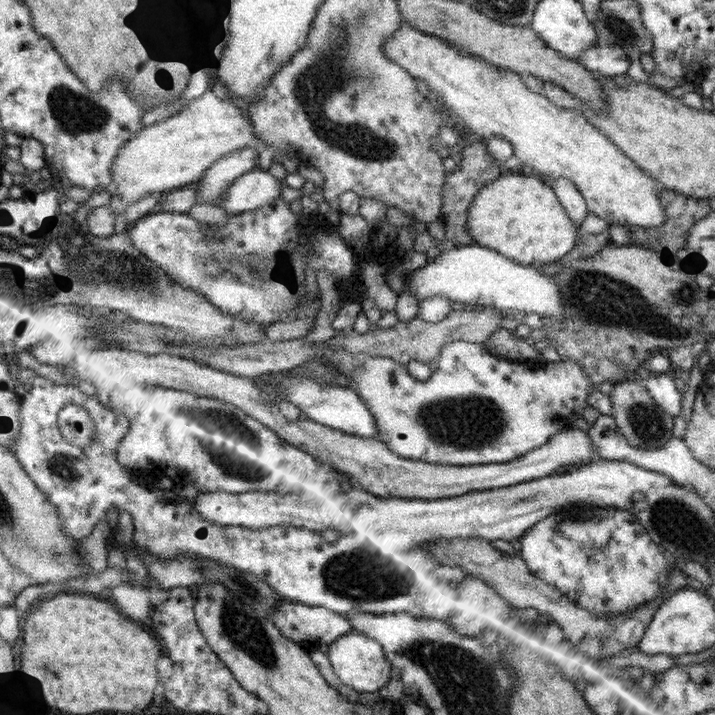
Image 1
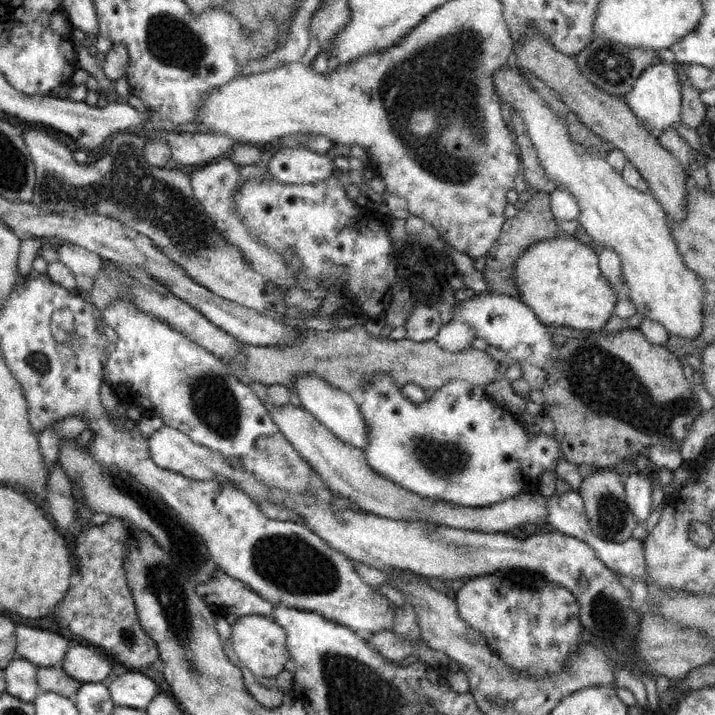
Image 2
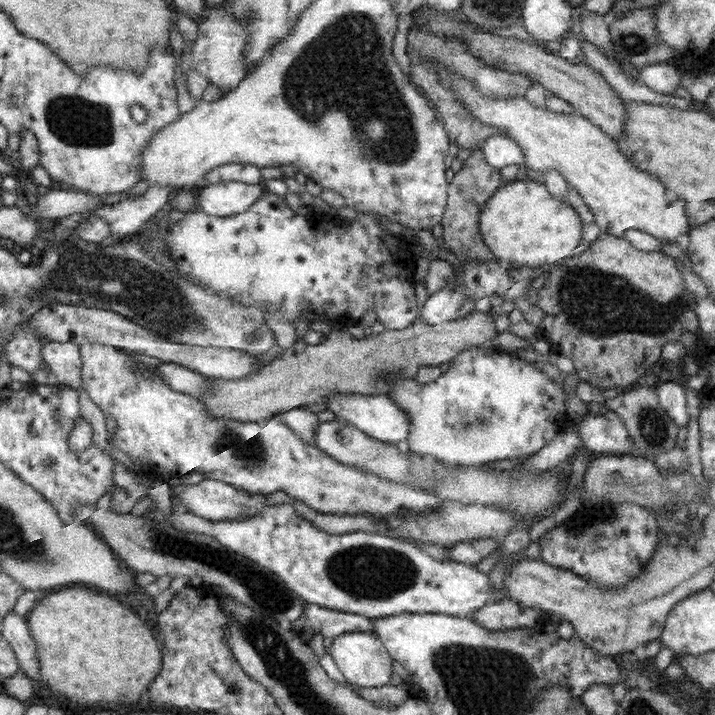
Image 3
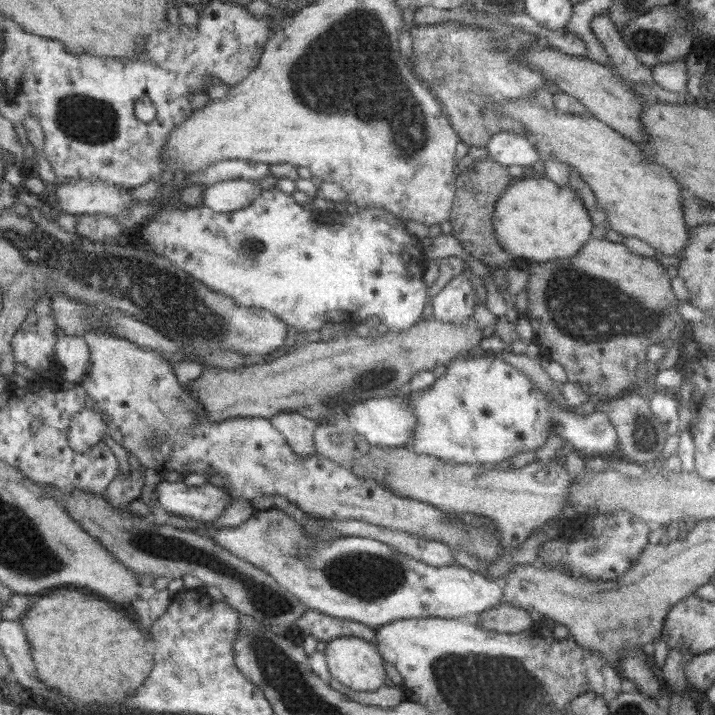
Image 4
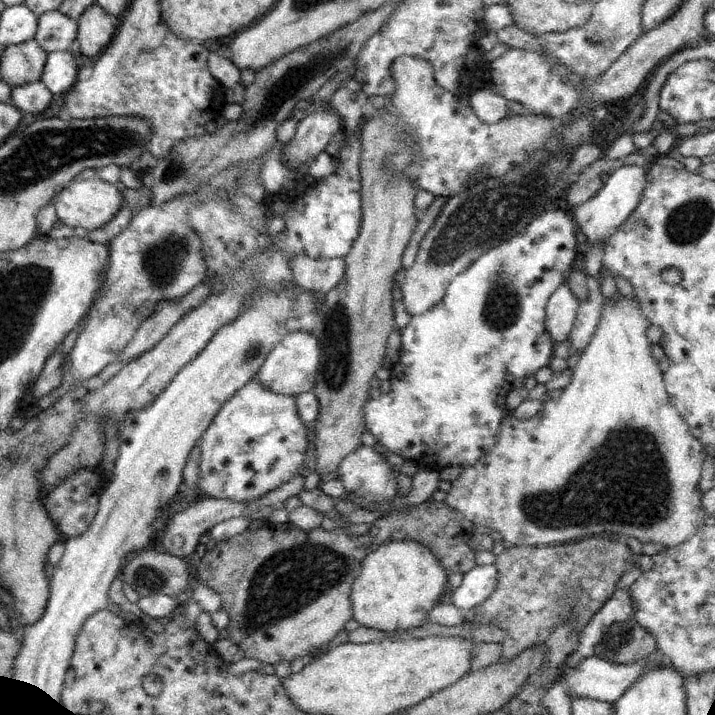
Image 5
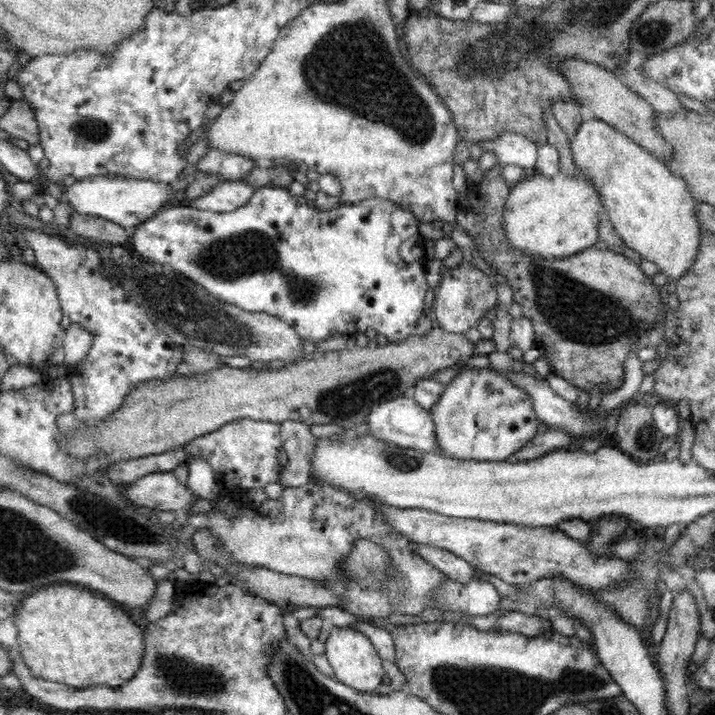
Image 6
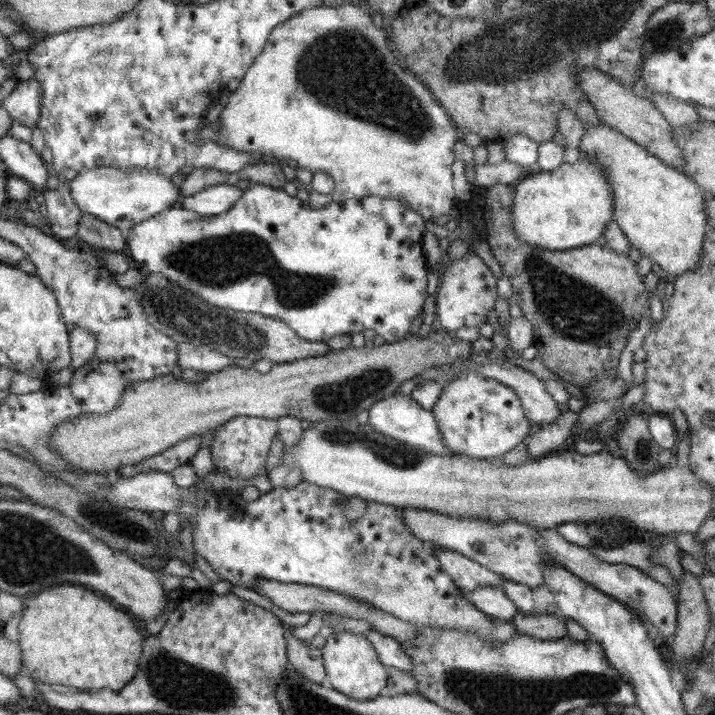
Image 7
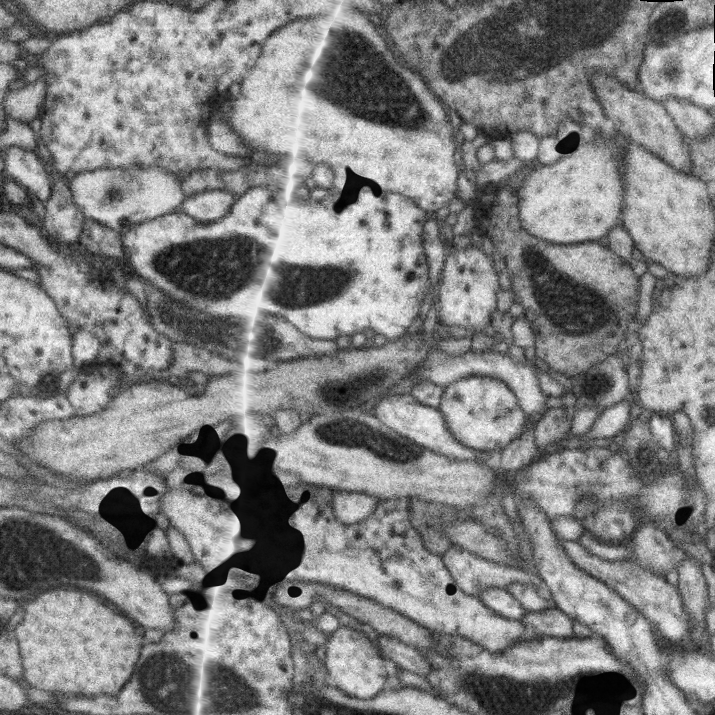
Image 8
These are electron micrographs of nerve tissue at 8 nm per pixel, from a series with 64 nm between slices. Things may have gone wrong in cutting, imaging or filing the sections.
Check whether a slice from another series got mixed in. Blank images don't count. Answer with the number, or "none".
none

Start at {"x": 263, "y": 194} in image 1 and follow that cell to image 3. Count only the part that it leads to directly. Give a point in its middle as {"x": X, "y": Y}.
{"x": 225, "y": 199}

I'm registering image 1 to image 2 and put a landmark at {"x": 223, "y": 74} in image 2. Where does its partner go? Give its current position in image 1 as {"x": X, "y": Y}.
{"x": 137, "y": 128}

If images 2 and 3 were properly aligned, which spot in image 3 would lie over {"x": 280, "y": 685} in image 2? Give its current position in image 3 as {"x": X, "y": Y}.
{"x": 394, "y": 690}

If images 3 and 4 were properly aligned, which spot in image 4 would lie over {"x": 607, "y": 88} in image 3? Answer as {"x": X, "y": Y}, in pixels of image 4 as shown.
{"x": 614, "y": 85}

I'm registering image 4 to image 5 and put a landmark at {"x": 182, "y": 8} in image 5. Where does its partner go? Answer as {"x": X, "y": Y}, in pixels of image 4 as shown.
{"x": 123, "y": 667}

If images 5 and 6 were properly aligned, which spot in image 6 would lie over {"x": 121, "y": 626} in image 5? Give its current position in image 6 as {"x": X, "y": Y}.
{"x": 702, "y": 435}

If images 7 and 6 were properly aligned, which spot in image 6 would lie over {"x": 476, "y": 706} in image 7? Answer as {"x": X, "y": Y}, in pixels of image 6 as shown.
{"x": 468, "y": 706}

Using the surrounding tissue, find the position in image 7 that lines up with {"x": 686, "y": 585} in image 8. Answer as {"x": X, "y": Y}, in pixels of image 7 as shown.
{"x": 685, "y": 589}

